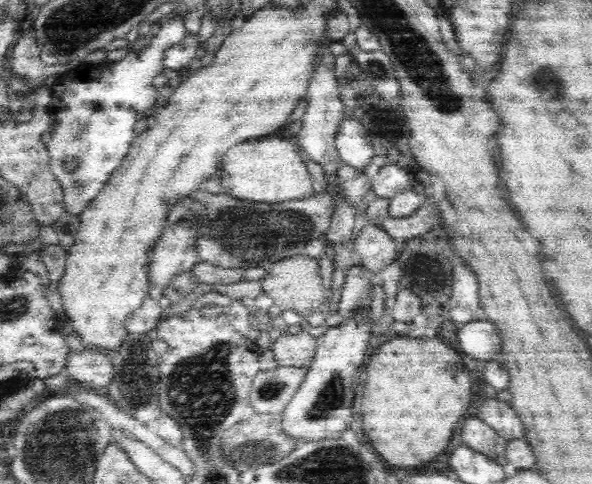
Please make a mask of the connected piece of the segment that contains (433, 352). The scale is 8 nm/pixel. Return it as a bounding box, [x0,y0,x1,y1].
[361,335,471,468]

